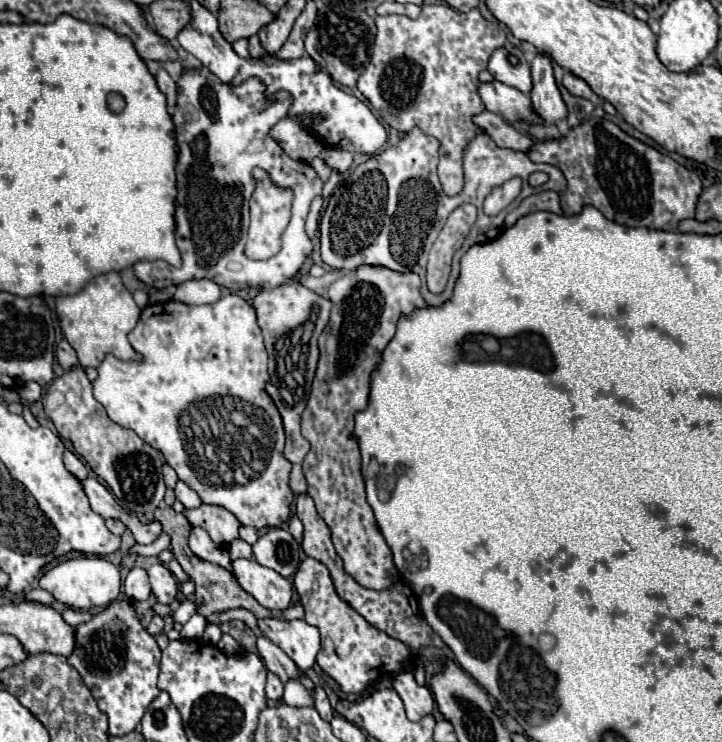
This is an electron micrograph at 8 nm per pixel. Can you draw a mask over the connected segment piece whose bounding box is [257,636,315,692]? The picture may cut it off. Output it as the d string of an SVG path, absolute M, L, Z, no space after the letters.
M259 636L257 638L257 648L259 648L259 656L263 658L267 670L271 670L273 674L277 674L283 682L289 682L289 680L299 680L307 692L313 692L315 690L315 684L311 682L311 678L307 678L299 668L297 664L279 648L275 646L269 638L265 636Z

